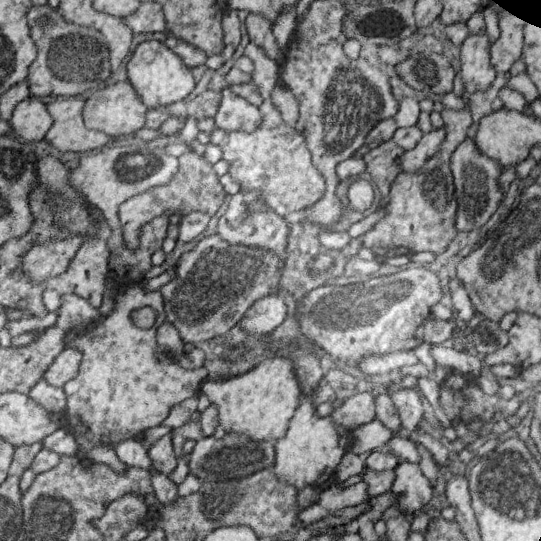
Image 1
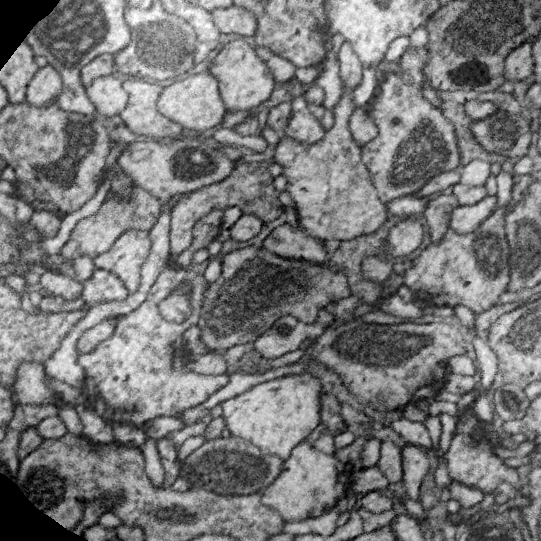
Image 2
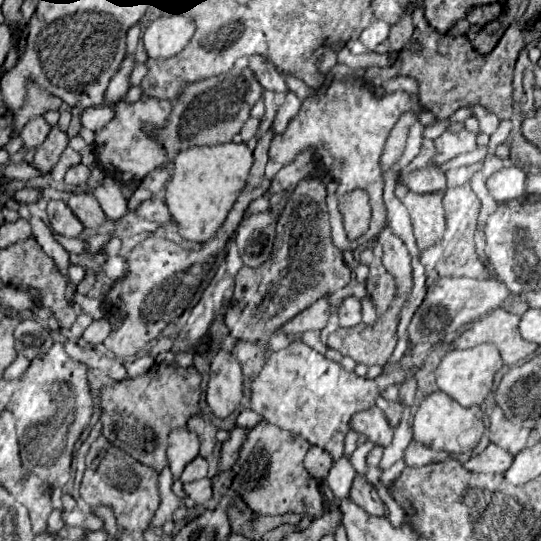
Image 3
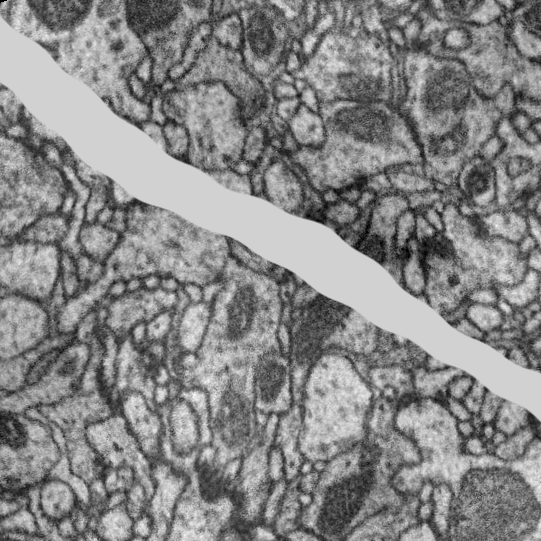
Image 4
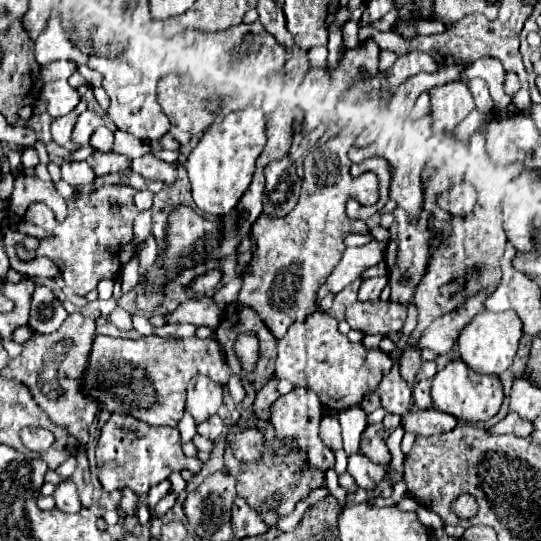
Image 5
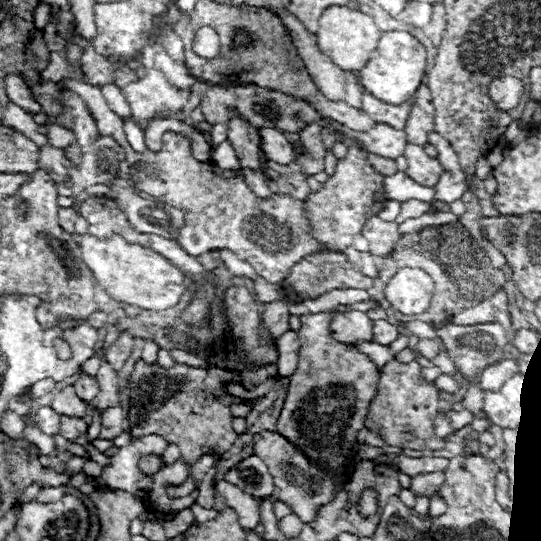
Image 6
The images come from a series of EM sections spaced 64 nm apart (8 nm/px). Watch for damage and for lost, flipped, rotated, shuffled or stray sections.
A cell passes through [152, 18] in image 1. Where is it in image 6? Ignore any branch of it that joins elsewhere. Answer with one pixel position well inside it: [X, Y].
[434, 28]

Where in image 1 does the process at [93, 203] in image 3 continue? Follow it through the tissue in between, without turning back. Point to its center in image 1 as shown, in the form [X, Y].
[385, 412]

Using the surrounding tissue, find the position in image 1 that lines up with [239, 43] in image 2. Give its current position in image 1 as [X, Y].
[148, 41]

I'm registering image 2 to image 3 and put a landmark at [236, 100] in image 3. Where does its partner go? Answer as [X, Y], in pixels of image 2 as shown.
[204, 459]

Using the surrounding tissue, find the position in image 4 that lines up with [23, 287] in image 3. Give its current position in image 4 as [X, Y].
[499, 239]

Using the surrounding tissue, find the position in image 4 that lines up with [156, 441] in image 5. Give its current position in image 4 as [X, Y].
[333, 85]

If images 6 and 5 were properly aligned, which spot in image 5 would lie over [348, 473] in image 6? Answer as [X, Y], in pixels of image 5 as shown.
[62, 411]

